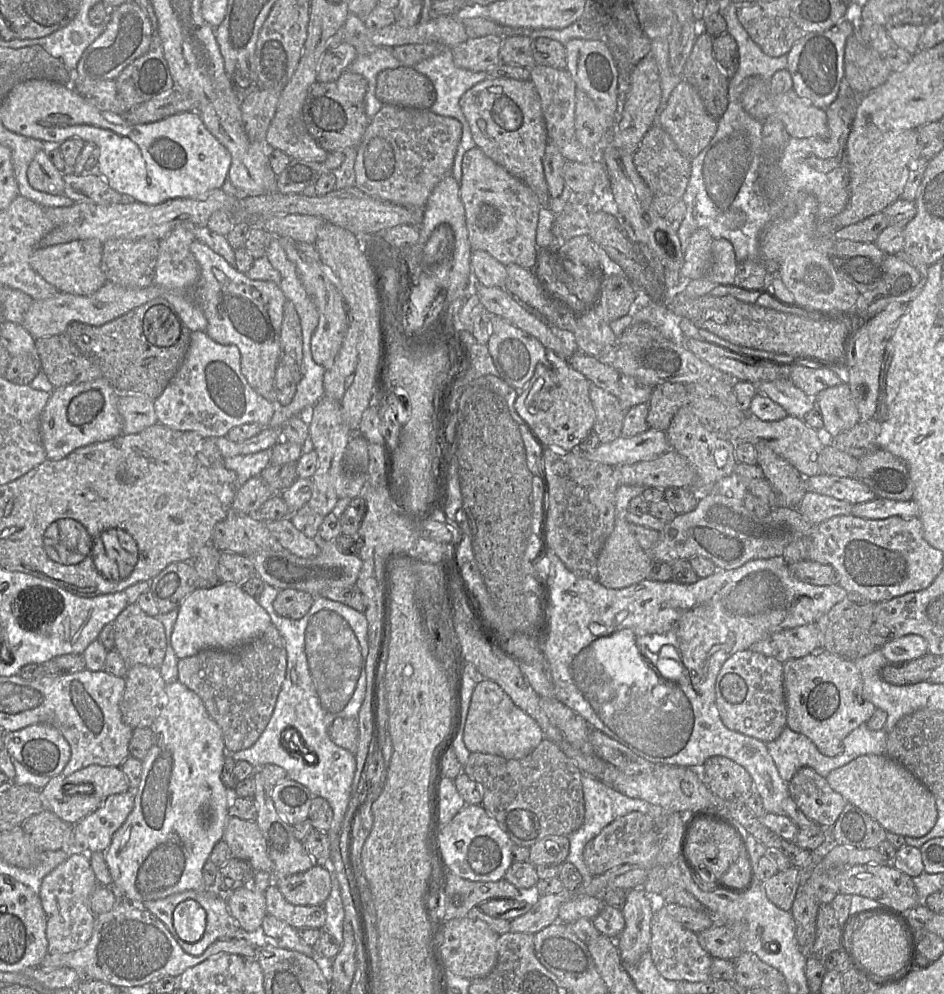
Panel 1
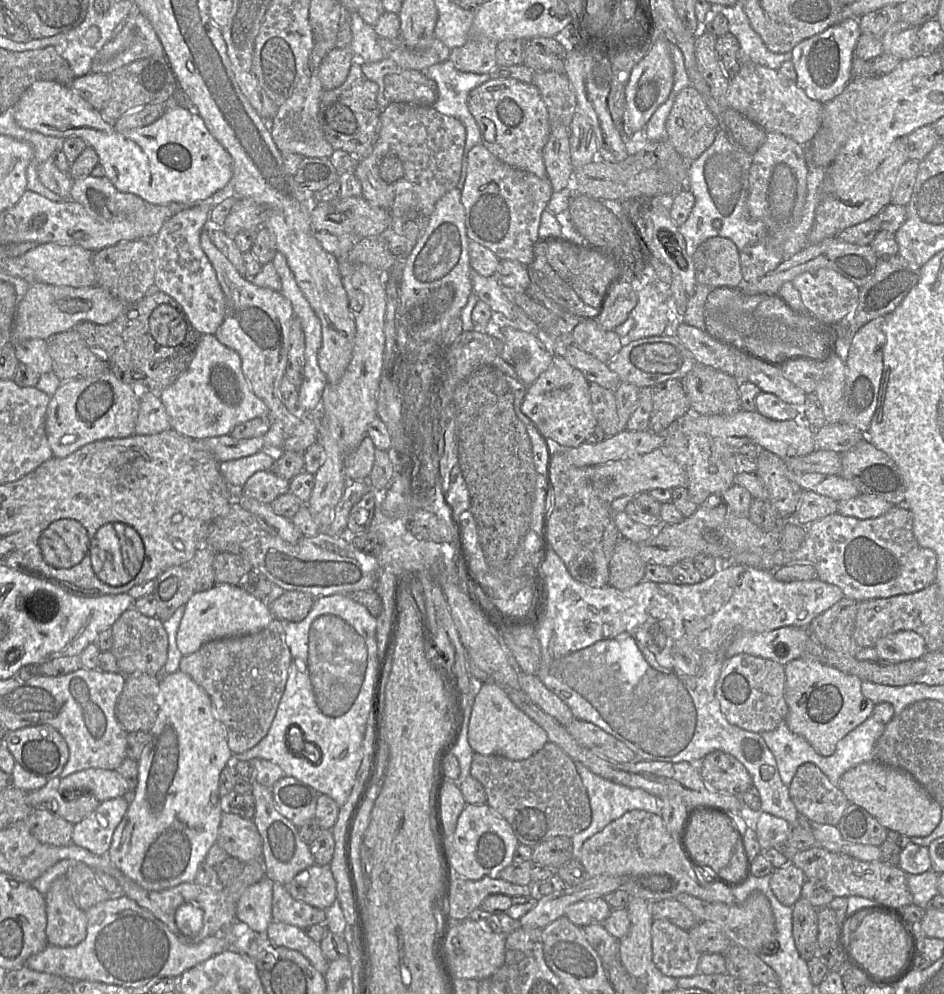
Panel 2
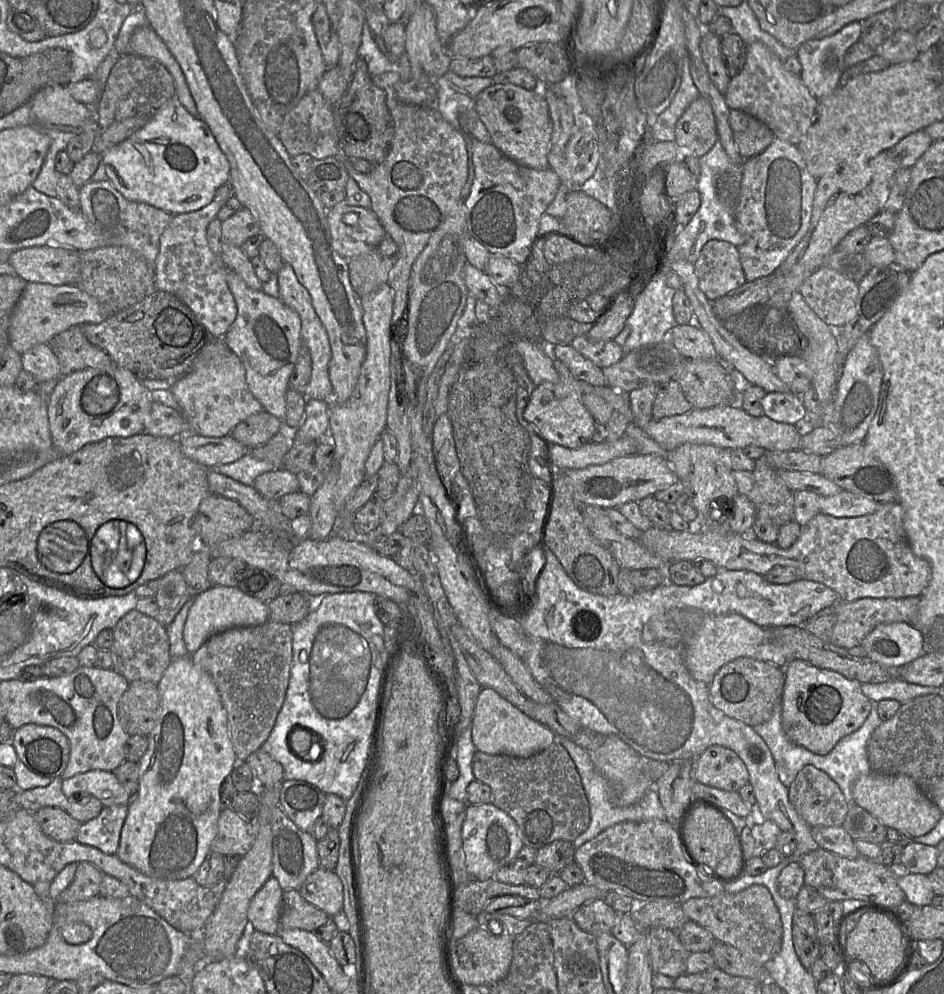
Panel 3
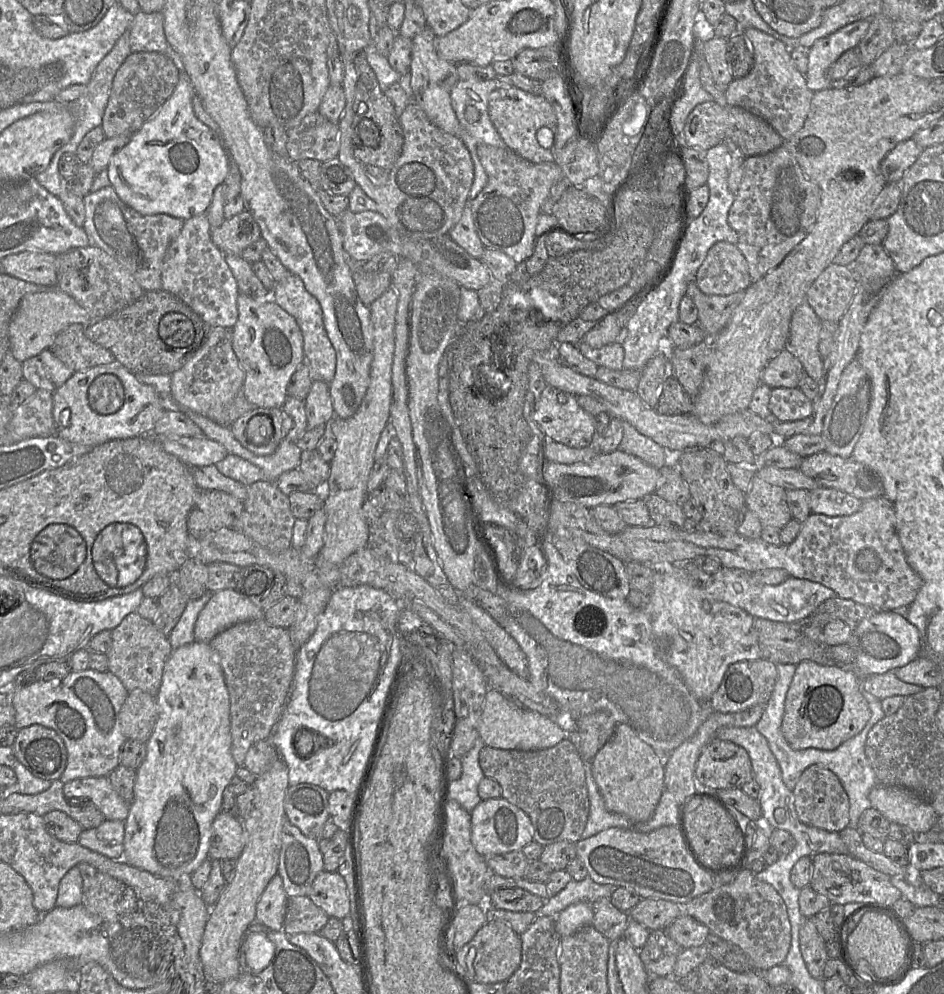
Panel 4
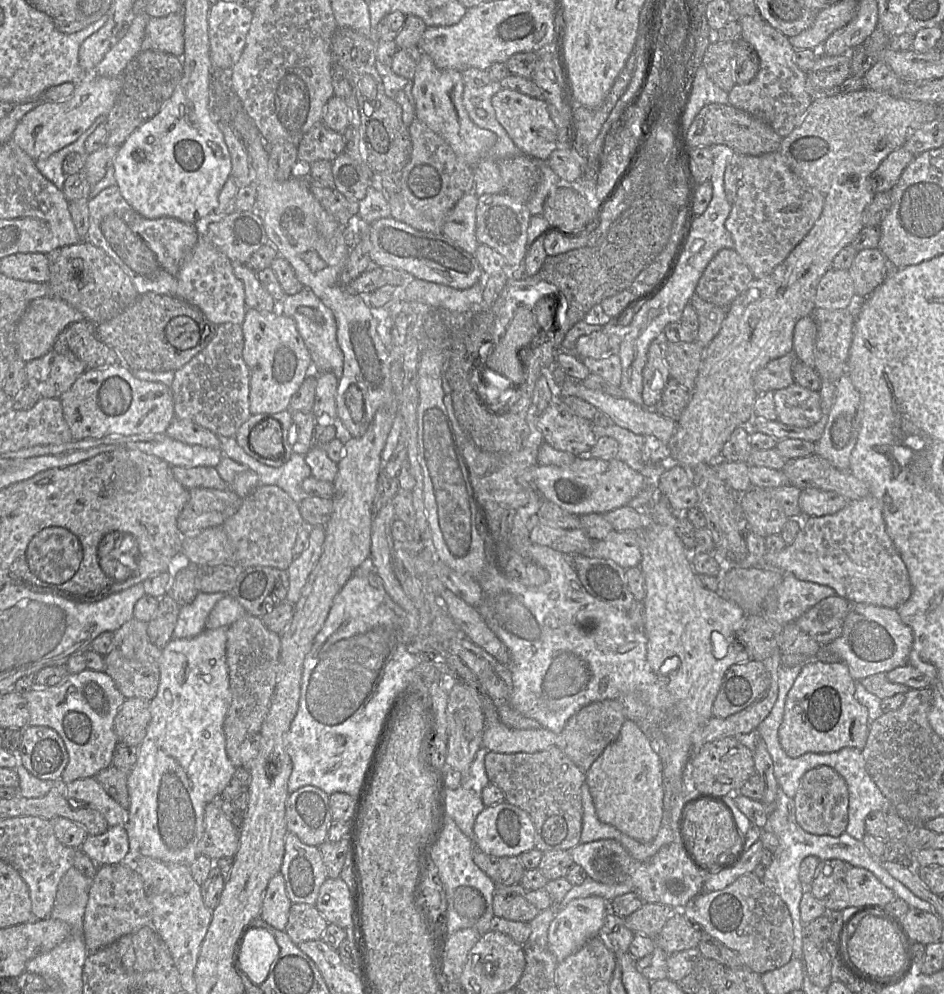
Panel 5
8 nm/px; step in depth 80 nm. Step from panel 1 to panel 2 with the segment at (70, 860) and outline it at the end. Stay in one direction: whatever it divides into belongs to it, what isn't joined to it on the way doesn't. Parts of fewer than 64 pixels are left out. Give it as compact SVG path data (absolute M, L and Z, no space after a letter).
M67 876L54 880L44 895L46 903L46 936L48 944L73 947L87 936L86 911L73 901Z

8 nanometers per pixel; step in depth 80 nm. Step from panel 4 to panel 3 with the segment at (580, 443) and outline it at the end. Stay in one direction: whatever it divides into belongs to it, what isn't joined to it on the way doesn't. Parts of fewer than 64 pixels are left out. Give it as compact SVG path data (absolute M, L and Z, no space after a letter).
M554 358L553 364L558 373L558 381L543 382L536 386L524 409L524 418L538 429L547 443L570 449L579 448L591 442L595 420L582 402L581 381L560 360Z

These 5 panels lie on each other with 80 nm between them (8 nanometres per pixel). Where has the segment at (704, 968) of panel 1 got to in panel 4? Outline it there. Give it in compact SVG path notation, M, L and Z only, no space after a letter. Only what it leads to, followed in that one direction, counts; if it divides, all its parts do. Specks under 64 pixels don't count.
M655 930L650 931L645 945L639 950L639 957L652 977L670 977L682 950L665 931Z

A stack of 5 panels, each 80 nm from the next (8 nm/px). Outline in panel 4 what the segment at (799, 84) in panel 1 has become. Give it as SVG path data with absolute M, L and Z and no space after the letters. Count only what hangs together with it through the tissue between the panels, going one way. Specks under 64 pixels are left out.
M870 19L847 24L832 34L820 38L808 49L806 84L812 92L828 89L831 80L827 75L829 67L847 50L855 48L866 34Z

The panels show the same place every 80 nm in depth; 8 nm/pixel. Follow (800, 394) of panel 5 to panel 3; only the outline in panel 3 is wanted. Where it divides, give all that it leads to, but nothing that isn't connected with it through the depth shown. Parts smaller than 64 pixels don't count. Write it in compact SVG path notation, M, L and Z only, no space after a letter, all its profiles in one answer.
M769 392L761 400L764 415L779 423L802 424L807 416L802 395L793 392Z

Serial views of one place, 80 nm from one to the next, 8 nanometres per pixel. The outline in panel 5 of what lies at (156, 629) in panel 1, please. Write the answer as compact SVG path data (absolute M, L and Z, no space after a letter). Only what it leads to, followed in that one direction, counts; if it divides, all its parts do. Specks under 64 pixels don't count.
M132 618L113 632L111 648L104 656L104 671L113 678L125 698L138 697L151 701L159 686L161 655L162 650L152 643L148 635L148 622Z

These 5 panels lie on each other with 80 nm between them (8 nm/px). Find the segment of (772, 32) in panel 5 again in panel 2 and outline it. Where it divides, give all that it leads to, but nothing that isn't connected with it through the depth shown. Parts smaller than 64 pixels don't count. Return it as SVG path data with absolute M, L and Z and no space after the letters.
M754 63L742 64L739 72L730 78L727 92L727 107L732 108L760 125L767 133L786 135L800 145L808 144L822 125L823 104L809 98L796 84L782 81L777 70Z

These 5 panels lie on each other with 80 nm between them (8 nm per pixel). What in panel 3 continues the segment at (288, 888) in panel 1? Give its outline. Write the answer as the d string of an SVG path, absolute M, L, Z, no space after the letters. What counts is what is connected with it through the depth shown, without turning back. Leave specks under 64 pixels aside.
M319 867L305 879L298 891L307 902L330 917L343 908L343 883L332 870Z

